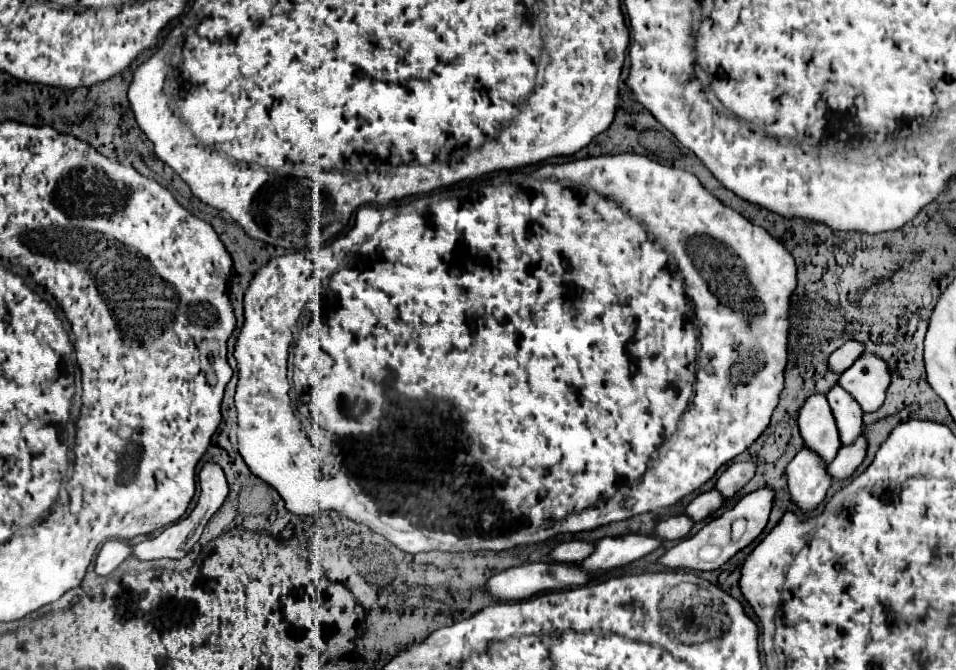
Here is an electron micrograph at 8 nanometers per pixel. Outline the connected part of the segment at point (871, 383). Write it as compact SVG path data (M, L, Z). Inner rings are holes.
M864 354L840 374L836 384L850 392L850 396L860 404L862 412L874 412L882 406L890 384L888 366L880 356Z

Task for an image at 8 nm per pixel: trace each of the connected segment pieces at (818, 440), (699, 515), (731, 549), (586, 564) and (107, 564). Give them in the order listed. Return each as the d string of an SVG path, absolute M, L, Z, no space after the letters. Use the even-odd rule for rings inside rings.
M814 394L806 400L798 416L798 428L804 446L810 448L816 456L820 456L824 464L830 464L840 444L838 444L838 428L834 424L828 400L824 396Z
M710 490L710 492L698 494L696 498L692 498L690 504L686 506L684 514L686 514L690 520L698 522L698 520L704 520L704 518L708 518L710 514L714 514L722 504L724 504L722 496L718 496L716 490Z
M768 488L756 490L748 496L744 496L734 508L726 510L722 516L708 522L704 528L700 528L694 536L680 540L676 546L672 546L660 562L668 568L682 568L682 570L714 570L726 564L738 550L746 548L766 526L768 514L772 508L774 492Z
M624 534L624 536L604 536L594 544L594 552L584 558L578 568L584 572L610 572L614 568L626 566L660 546L660 540L644 534Z
M106 542L96 560L94 560L94 572L98 576L108 576L112 570L116 570L126 558L130 556L130 546L124 542Z

